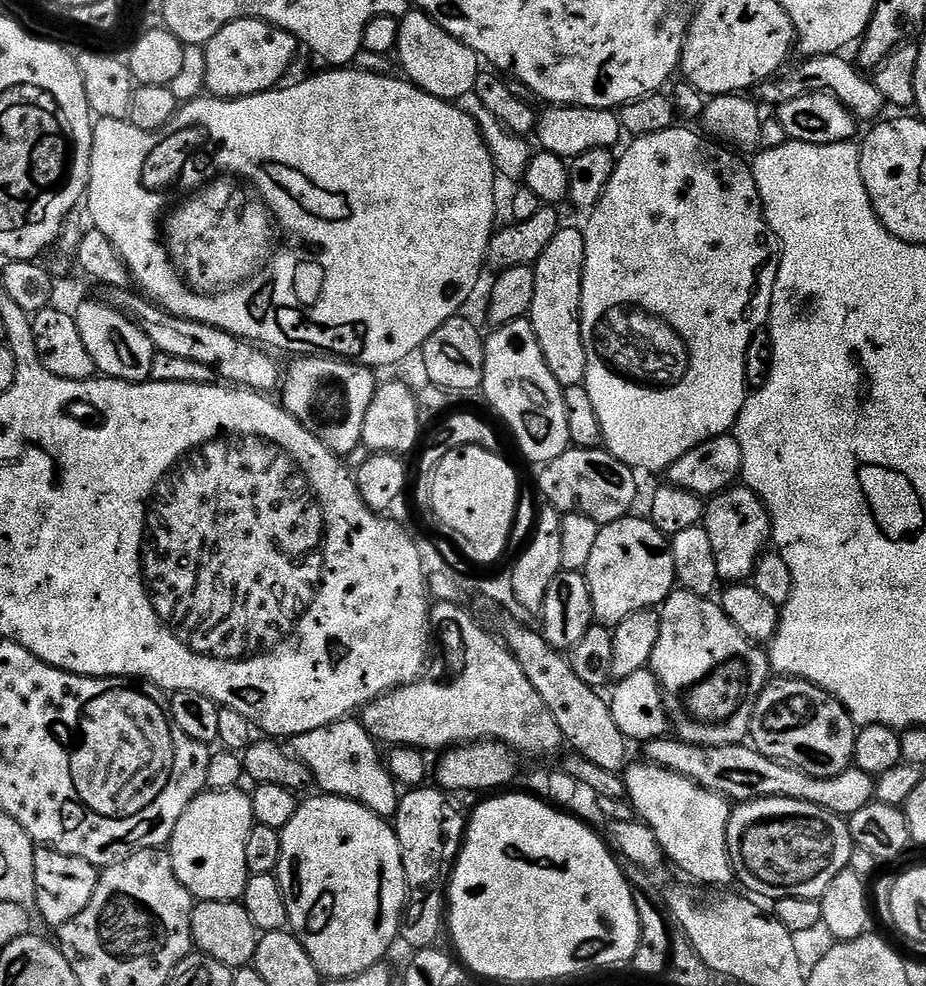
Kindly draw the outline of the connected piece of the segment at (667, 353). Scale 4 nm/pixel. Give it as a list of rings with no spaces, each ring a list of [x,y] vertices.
[[[673,126],[658,130],[658,134],[637,136],[624,153],[619,153],[614,174],[600,201],[587,213],[588,225],[582,228],[586,246],[580,303],[580,325],[586,346],[586,378],[583,385],[598,413],[603,447],[611,456],[641,473],[663,473],[671,464],[678,462],[682,454],[690,454],[694,446],[702,446],[702,442],[710,442],[710,438],[727,436],[735,429],[738,414],[742,414],[742,406],[750,395],[748,347],[756,331],[768,323],[774,282],[778,278],[780,265],[780,239],[774,230],[770,230],[764,217],[764,207],[749,161],[733,149],[705,138],[699,131],[691,132],[688,128],[680,127]]]

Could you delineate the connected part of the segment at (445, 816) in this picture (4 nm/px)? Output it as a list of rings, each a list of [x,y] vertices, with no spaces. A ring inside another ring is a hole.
[[[417,786],[405,791],[394,817],[398,846],[402,850],[402,862],[408,875],[409,889],[424,888],[428,876],[440,876],[444,872],[444,855],[448,852],[448,840],[459,845],[466,835],[466,812],[460,809],[459,795],[445,792],[439,786]]]

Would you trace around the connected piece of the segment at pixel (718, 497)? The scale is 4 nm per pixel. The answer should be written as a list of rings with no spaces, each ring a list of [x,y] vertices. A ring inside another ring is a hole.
[[[733,486],[717,492],[707,501],[702,527],[710,534],[710,546],[714,546],[714,562],[718,562],[718,574],[724,582],[744,582],[769,547],[772,519],[763,500],[756,497],[747,486]]]

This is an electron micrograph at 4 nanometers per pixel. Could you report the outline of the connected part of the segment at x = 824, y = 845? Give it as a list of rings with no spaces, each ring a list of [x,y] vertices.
[[[785,796],[737,803],[728,823],[728,849],[735,879],[741,880],[753,897],[765,896],[769,902],[782,898],[819,900],[826,894],[826,886],[851,865],[854,853],[845,817]]]

